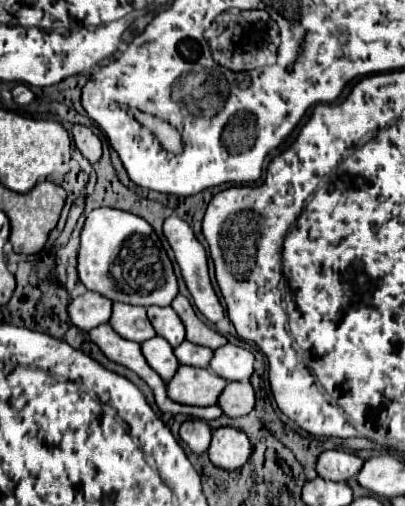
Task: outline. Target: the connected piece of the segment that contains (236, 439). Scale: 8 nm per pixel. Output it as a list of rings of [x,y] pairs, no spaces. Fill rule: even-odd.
[[[221,426],[211,434],[211,444],[207,454],[217,468],[237,470],[247,462],[251,454],[251,444],[245,432],[233,426]]]

